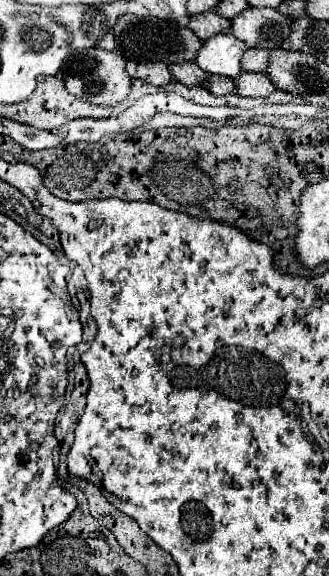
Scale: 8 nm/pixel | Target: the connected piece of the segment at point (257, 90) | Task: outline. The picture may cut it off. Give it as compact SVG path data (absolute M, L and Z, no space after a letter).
M243 71L237 79L237 95L243 97L267 97L275 91L275 85L271 79L267 79L265 73L247 73Z

